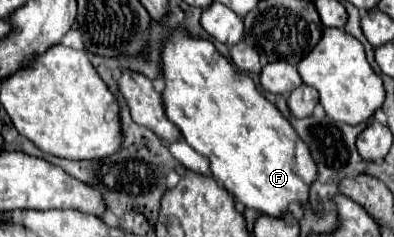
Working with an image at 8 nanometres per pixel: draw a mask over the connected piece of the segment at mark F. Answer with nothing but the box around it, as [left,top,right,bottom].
[163,31,317,217]

